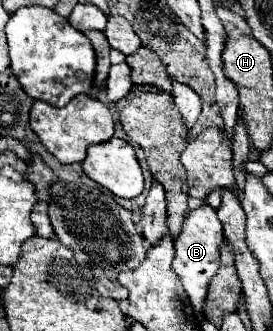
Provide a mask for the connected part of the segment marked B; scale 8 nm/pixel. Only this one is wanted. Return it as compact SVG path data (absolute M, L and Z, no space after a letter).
M204 203L198 209L192 209L186 213L184 223L182 223L182 231L180 235L174 239L174 249L176 249L176 257L172 261L172 269L176 271L176 275L182 281L184 291L190 297L190 303L194 307L194 311L198 315L202 315L202 305L204 305L204 297L206 297L206 287L210 283L210 279L216 275L218 267L220 267L220 243L224 241L224 233L222 233L222 223L216 215L216 209L212 209L208 203Z

